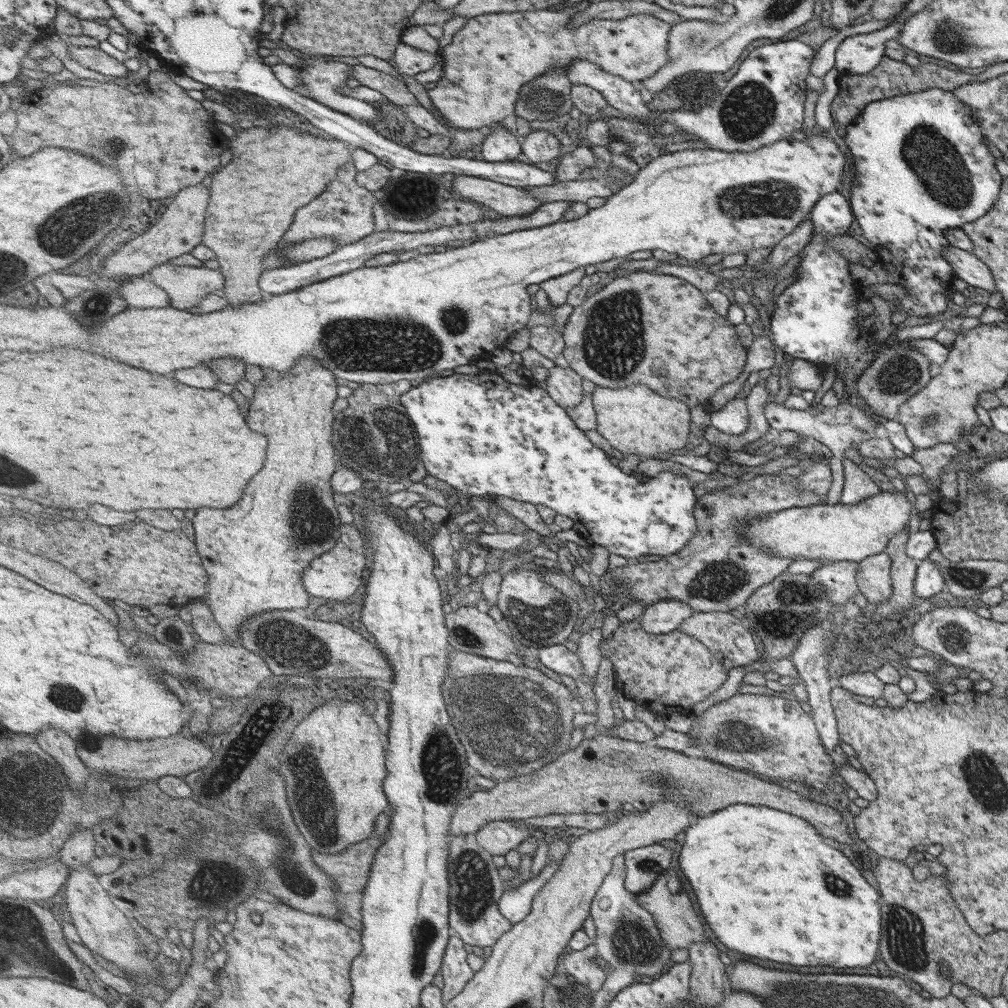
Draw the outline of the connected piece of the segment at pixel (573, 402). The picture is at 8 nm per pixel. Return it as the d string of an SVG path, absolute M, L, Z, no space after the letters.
M554 366L550 371L550 377L544 382L549 394L565 409L579 406L586 394L583 390L583 377L571 366Z

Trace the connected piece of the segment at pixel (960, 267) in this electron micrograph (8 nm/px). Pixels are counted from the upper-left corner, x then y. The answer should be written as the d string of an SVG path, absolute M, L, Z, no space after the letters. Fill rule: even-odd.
M944 246L943 256L958 278L975 288L995 293L995 279L992 272L973 253L959 250L957 247Z

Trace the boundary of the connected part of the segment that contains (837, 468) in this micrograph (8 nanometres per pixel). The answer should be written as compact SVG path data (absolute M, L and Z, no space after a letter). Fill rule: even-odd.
M772 402L763 404L762 414L771 428L775 428L777 431L791 430L799 436L814 439L815 442L825 445L830 450L831 456L827 459L827 463L831 466L832 480L824 500L828 505L839 503L840 492L846 480L845 463L847 463L847 459L843 452L847 448L851 448L853 444L859 445L860 442L869 440L869 438L882 434L886 436L881 426L876 425L872 417L865 416L859 407L852 406L848 402L839 402L837 406L831 408L817 406L815 409L808 407L803 410L787 409L782 404Z

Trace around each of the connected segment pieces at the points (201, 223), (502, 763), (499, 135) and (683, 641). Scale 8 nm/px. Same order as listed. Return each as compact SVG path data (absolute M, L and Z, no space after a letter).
M200 184L183 189L181 193L173 197L173 202L167 206L163 215L153 226L139 238L125 243L108 258L103 266L99 266L99 270L95 270L98 276L149 277L153 270L166 267L169 261L173 261L173 258L191 253L196 246L204 242L209 199L211 199L209 190Z
M455 649L450 655L450 676L443 682L443 696L453 720L453 728L459 734L461 744L467 750L467 762L477 773L496 784L515 777L531 775L545 765L557 760L570 750L573 736L573 718L578 710L574 695L559 681L549 679L541 670L515 666L509 661L461 653Z
M495 128L481 146L483 160L488 162L515 161L519 154L523 154L523 137L511 132L509 128Z
M637 621L624 622L610 641L603 643L603 656L607 657L614 665L615 677L620 690L626 691L631 699L647 708L650 712L662 714L682 714L689 712L695 702L701 702L709 694L715 692L727 678L725 670L717 657L697 639L691 638L683 632L672 631L668 634L647 634L641 630Z

